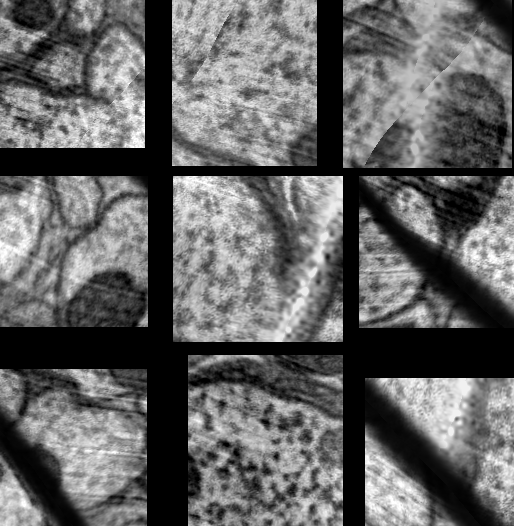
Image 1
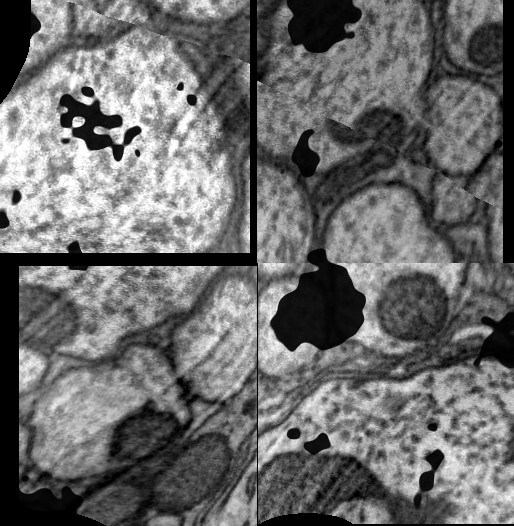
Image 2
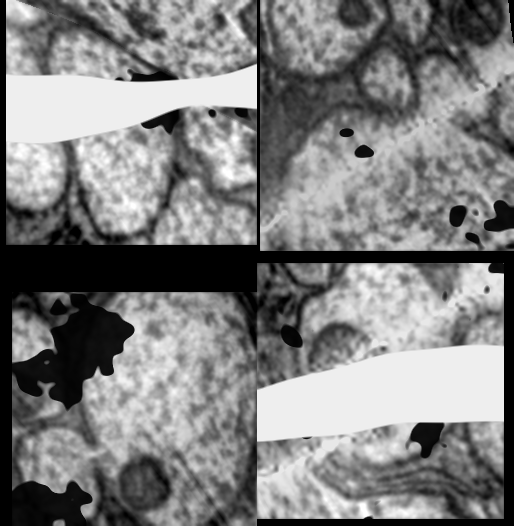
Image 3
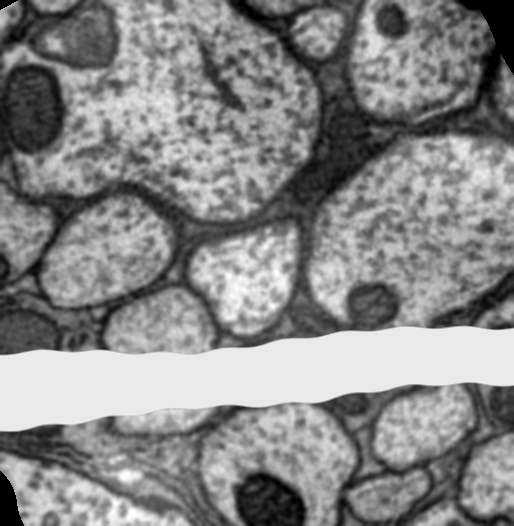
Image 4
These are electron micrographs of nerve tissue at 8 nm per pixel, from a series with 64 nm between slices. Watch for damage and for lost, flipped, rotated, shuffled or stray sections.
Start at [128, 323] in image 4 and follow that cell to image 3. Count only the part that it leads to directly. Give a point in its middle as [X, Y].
[17, 150]

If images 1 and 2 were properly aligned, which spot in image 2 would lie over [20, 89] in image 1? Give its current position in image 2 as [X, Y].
[134, 33]

